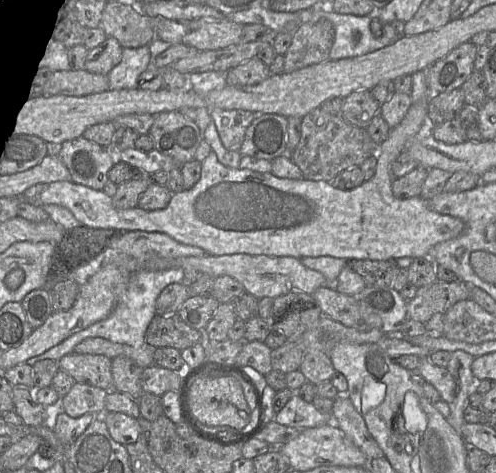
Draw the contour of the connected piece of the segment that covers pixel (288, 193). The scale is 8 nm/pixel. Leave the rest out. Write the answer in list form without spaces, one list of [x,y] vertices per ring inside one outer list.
[[[421,99],[416,103],[412,103],[409,107],[405,117],[395,127],[391,128],[387,138],[377,146],[376,158],[377,165],[374,176],[364,181],[360,186],[357,186],[350,190],[341,190],[334,187],[329,181],[323,180],[307,180],[301,179],[287,179],[278,178],[271,173],[260,173],[250,169],[230,168],[218,161],[216,153],[211,150],[210,154],[202,162],[201,177],[198,182],[190,189],[184,189],[181,192],[173,193],[171,200],[166,208],[154,211],[145,211],[139,207],[130,209],[117,209],[114,207],[112,197],[109,197],[102,190],[94,190],[87,186],[74,183],[69,181],[58,181],[47,185],[47,187],[41,192],[40,200],[41,206],[48,204],[56,204],[70,210],[75,218],[84,226],[92,228],[109,229],[115,232],[124,231],[144,231],[144,232],[160,232],[167,234],[179,243],[195,246],[203,249],[207,255],[222,256],[222,255],[233,255],[233,254],[248,254],[248,255],[267,255],[271,257],[294,257],[301,259],[304,257],[319,257],[319,256],[331,256],[336,258],[342,258],[346,260],[395,260],[401,257],[411,258],[422,258],[428,257],[430,249],[437,243],[455,238],[459,236],[465,228],[464,222],[457,217],[451,215],[440,214],[432,210],[428,204],[428,200],[425,200],[421,196],[412,197],[408,199],[397,198],[392,191],[393,177],[391,175],[391,164],[404,150],[408,142],[416,135],[421,134],[427,125],[427,113],[428,113],[429,100]]]

